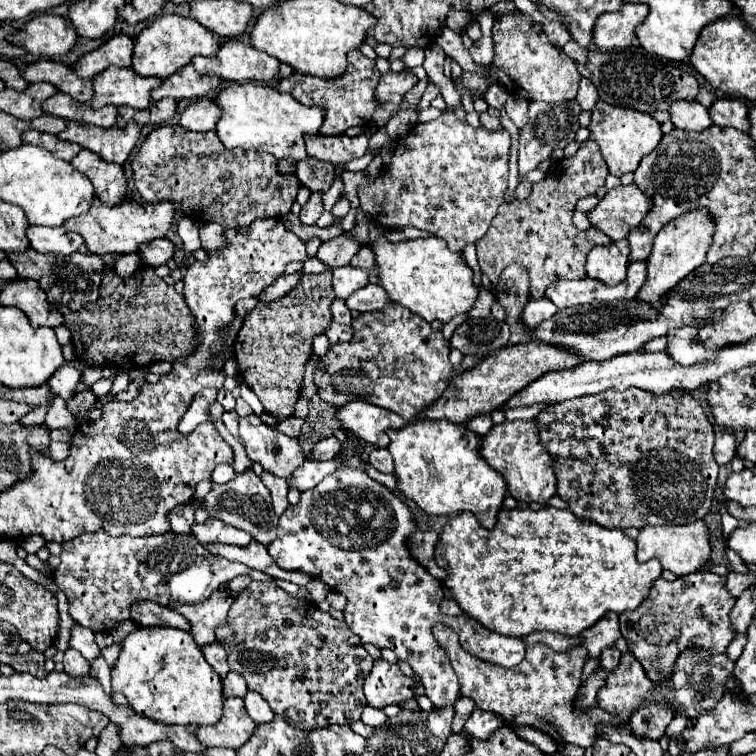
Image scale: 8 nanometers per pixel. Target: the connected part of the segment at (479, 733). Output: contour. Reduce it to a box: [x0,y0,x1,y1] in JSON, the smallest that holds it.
[463,707,503,739]

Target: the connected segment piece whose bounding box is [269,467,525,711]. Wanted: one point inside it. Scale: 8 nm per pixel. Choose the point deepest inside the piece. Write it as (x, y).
(351, 532)

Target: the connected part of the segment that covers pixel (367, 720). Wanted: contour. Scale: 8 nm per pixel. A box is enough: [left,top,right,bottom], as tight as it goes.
[361,707,387,727]

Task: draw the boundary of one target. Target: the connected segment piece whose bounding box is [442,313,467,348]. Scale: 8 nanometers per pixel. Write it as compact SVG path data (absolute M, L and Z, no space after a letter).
M467 313L457 315L451 321L444 324L443 329L442 329L442 333L443 333L443 336L444 336L444 339L445 339L445 343L447 343L447 346L449 348L451 348L451 345L449 343L451 335L453 334L455 329L461 323L463 323L463 321L466 321L466 320L467 320Z

